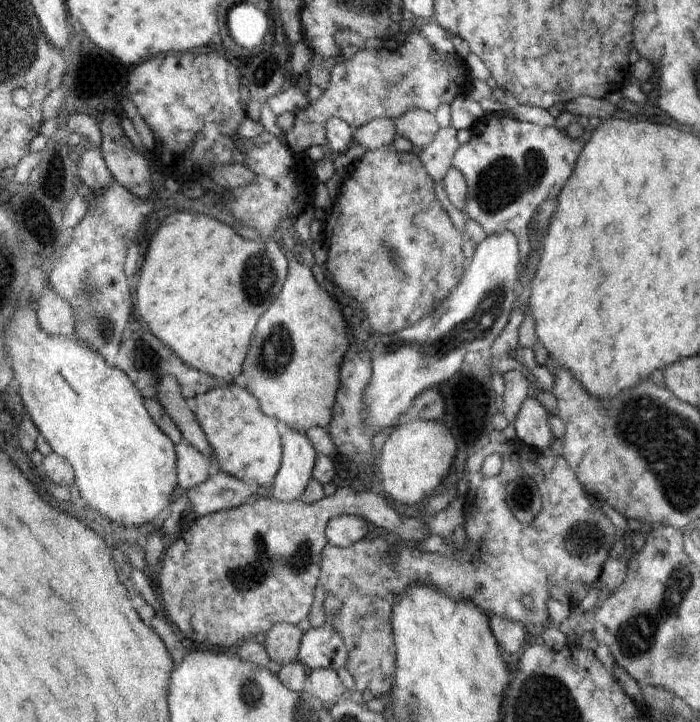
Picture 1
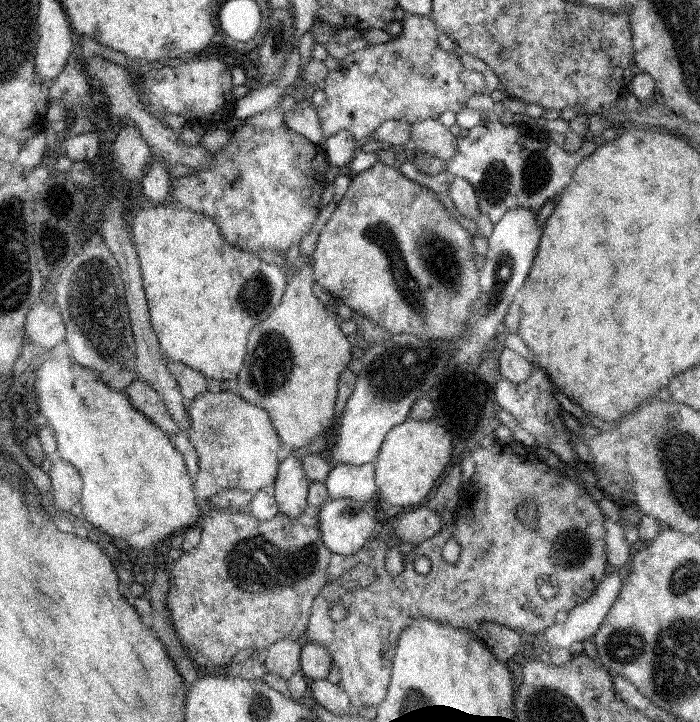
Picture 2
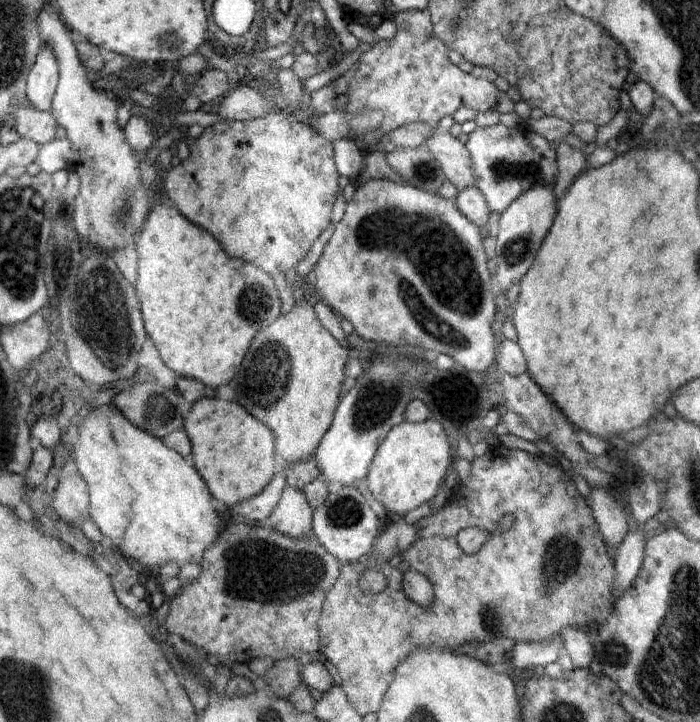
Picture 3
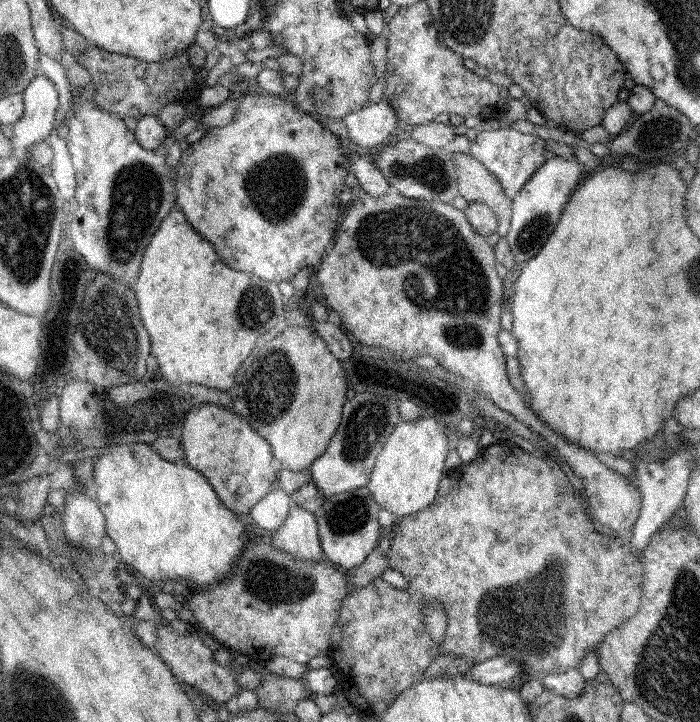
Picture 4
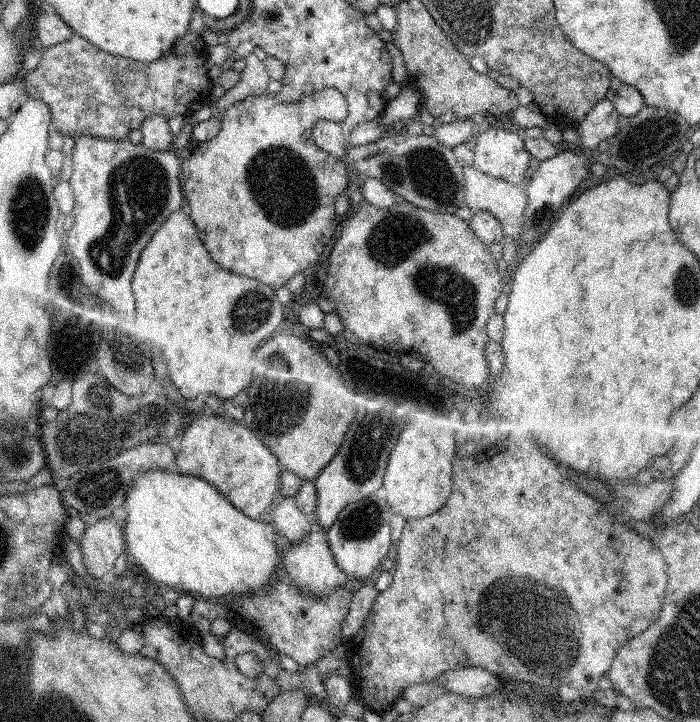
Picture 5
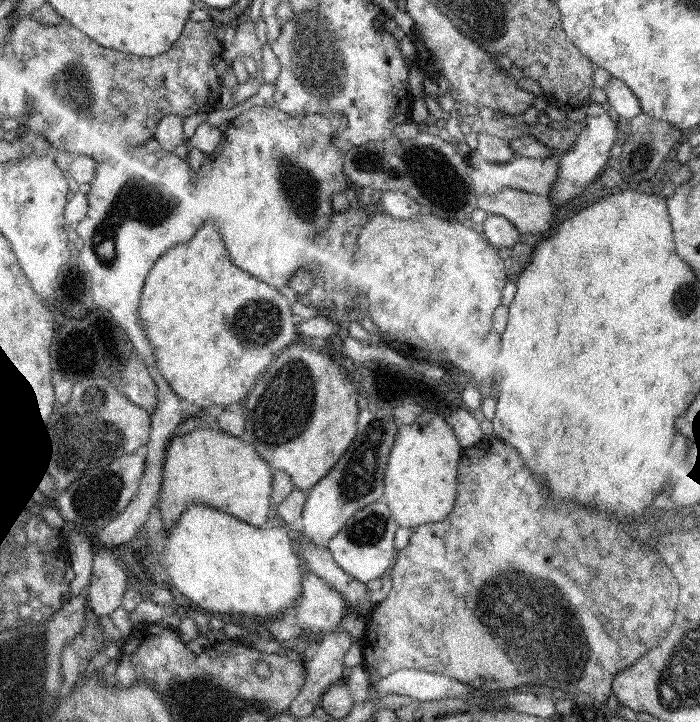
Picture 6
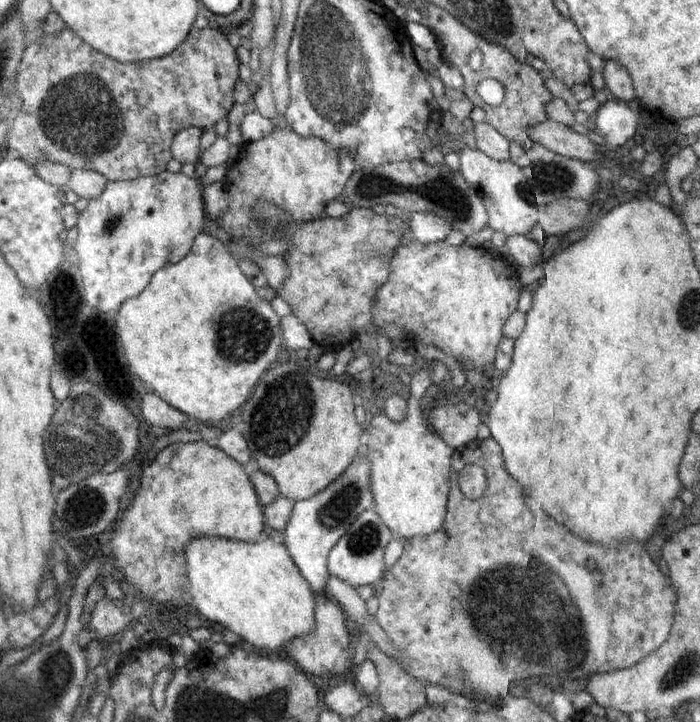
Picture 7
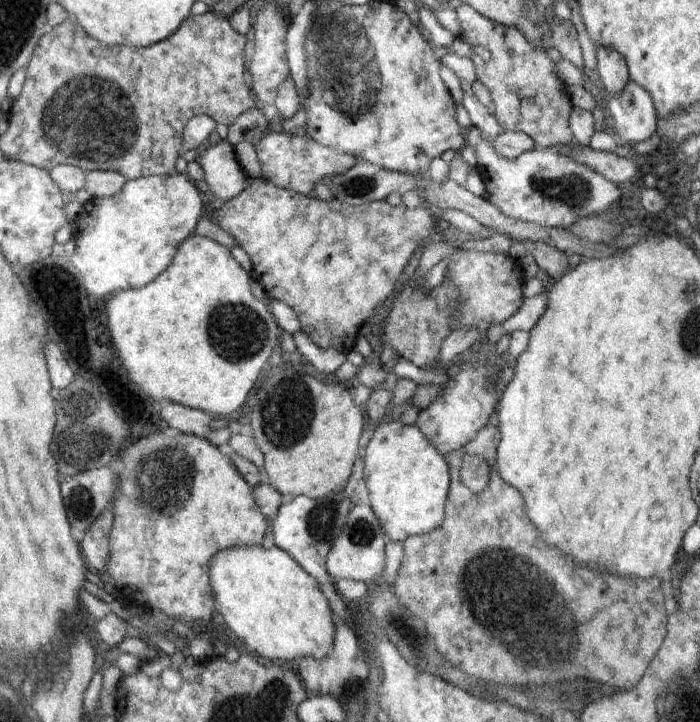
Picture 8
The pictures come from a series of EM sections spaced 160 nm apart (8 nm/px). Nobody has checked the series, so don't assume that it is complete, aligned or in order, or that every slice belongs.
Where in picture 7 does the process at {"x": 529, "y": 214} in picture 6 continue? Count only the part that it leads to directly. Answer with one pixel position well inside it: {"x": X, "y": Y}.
{"x": 559, "y": 218}

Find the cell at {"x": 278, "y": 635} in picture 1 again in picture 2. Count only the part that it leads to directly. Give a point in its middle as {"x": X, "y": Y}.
{"x": 284, "y": 659}

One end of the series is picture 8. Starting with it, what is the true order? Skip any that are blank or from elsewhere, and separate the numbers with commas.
8, 7, 6, 5, 4, 3, 2, 1

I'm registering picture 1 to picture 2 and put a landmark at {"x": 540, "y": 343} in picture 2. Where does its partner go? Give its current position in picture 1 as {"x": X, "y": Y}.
{"x": 540, "y": 343}

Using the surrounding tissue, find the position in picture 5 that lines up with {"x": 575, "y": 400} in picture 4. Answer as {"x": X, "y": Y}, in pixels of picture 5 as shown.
{"x": 568, "y": 399}

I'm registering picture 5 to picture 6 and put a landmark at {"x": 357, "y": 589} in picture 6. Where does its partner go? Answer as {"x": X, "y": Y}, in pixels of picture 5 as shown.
{"x": 358, "y": 586}

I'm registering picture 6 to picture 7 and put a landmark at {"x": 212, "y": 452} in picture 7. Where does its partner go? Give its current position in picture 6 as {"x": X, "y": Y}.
{"x": 218, "y": 448}

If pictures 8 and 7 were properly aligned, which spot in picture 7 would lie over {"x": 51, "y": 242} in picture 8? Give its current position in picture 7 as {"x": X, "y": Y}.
{"x": 51, "y": 250}

